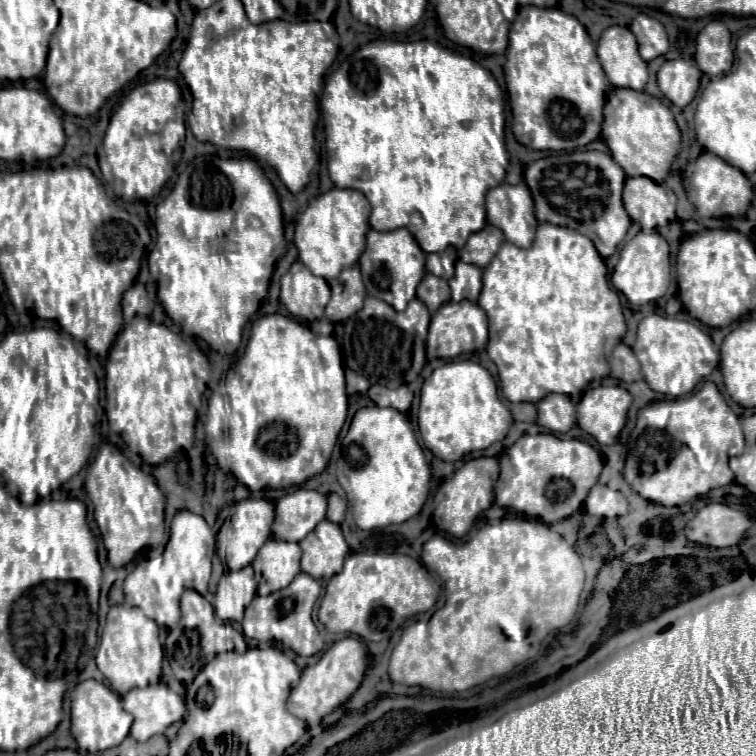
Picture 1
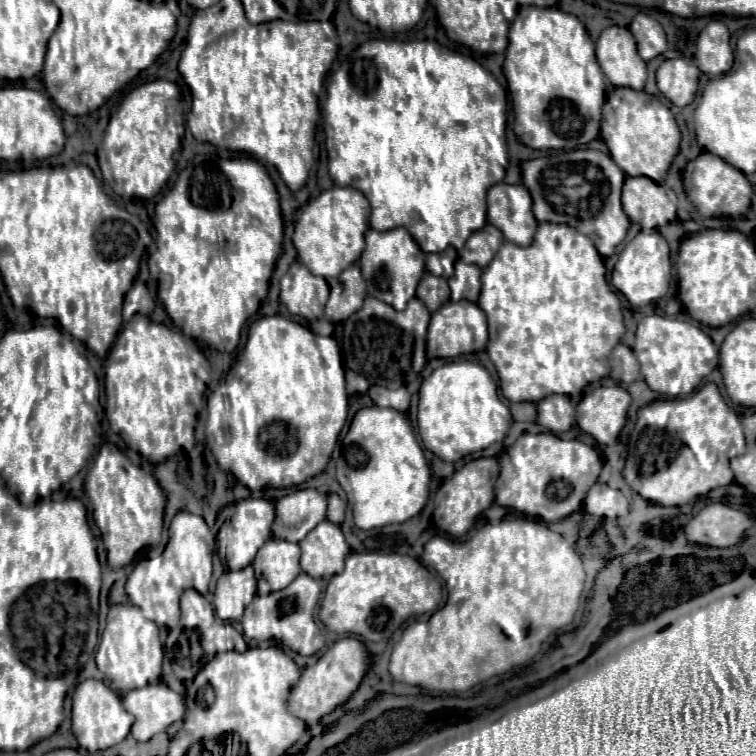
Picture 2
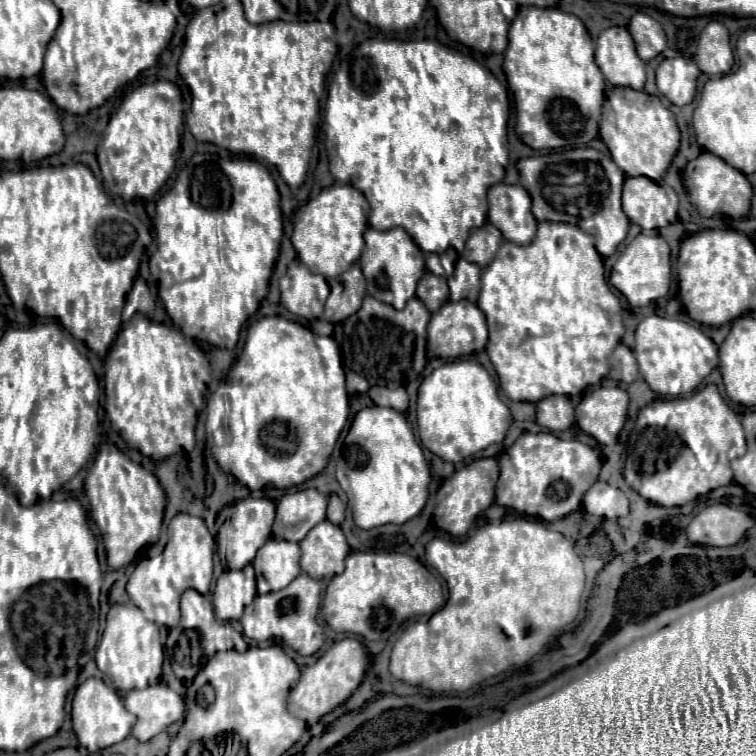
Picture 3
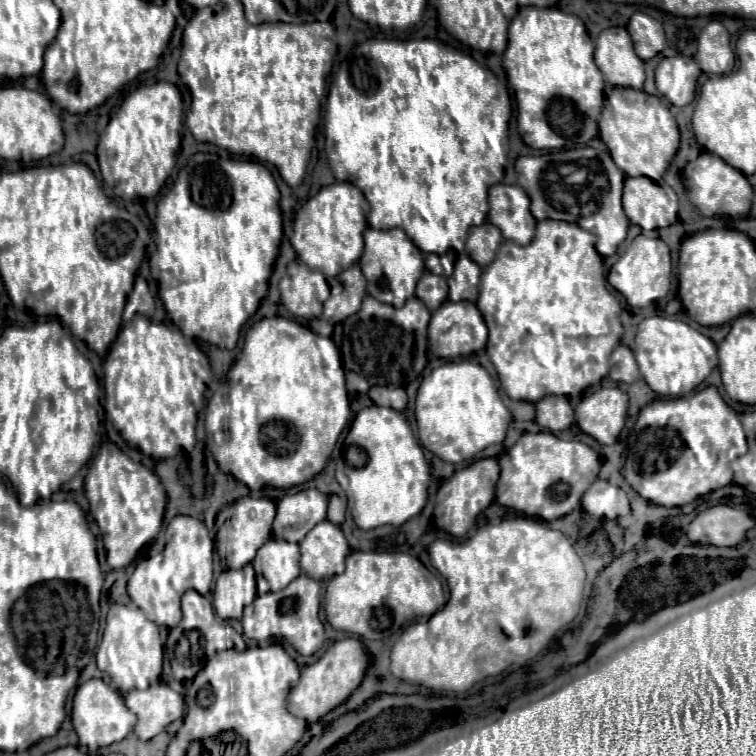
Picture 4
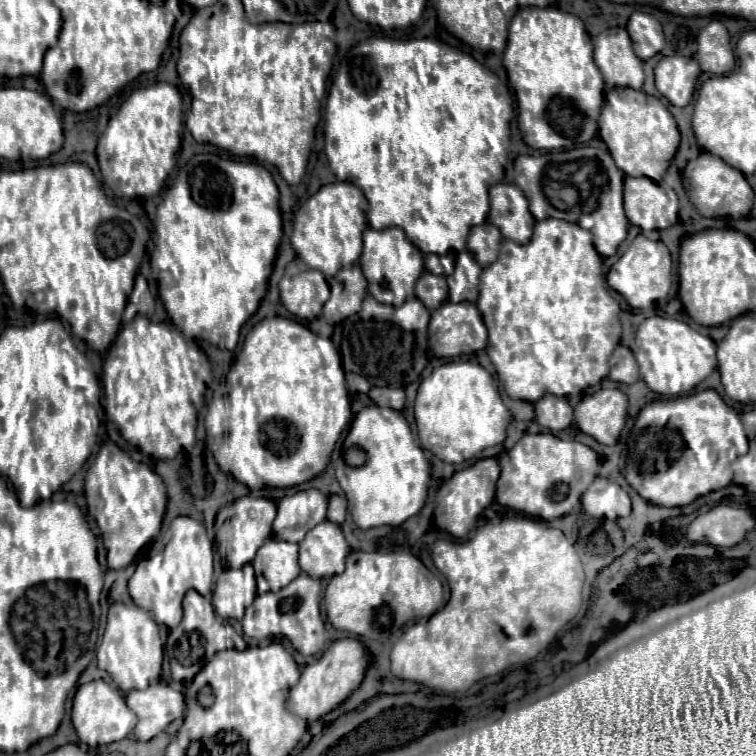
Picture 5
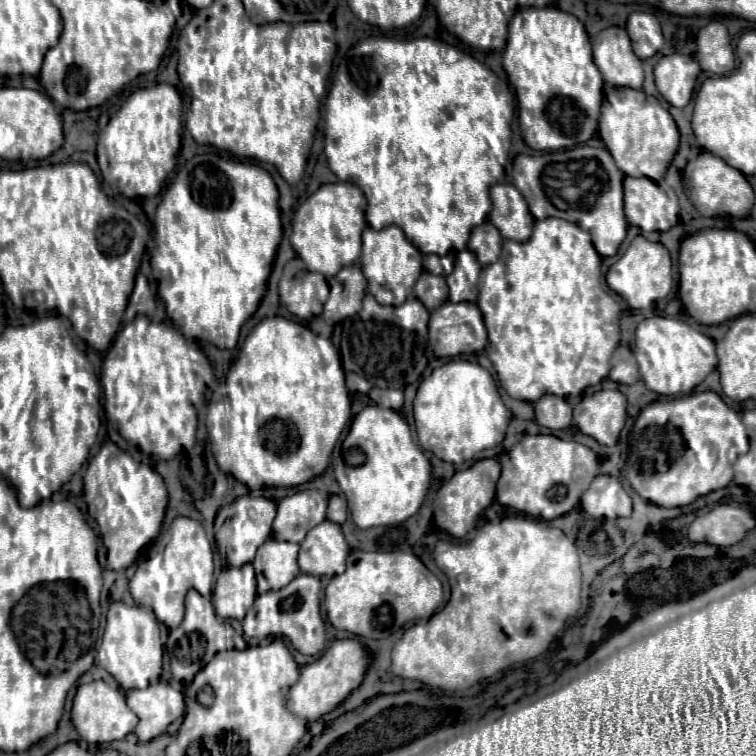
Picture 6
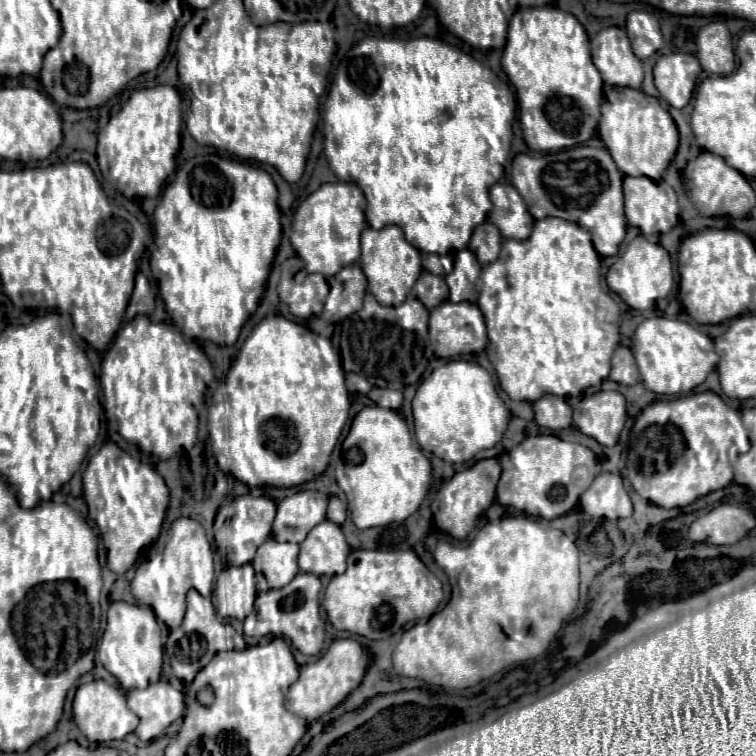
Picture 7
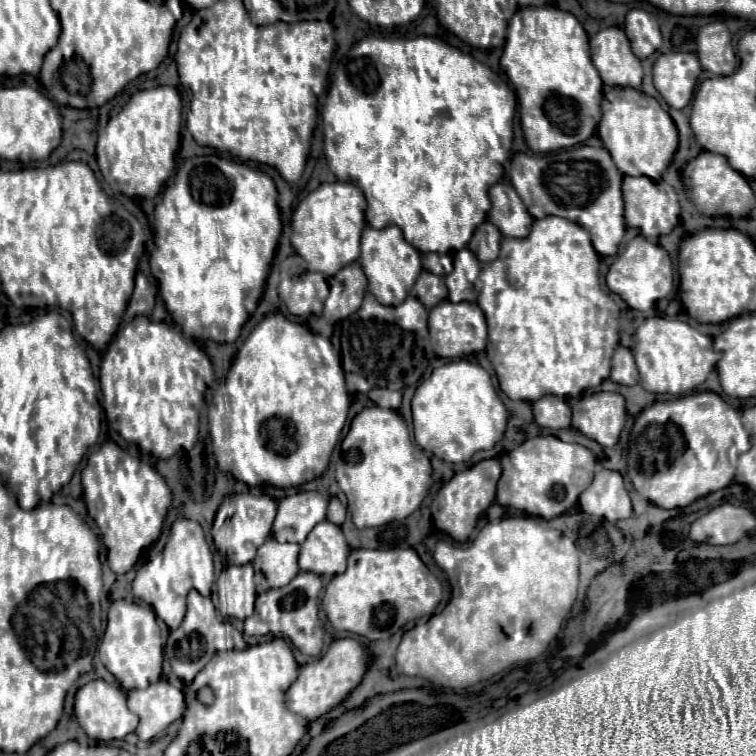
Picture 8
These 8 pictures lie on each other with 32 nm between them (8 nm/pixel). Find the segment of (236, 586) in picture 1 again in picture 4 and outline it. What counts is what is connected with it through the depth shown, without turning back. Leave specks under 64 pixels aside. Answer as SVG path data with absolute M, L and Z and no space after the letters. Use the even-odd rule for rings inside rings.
M248 564L240 570L226 570L218 576L214 588L214 610L220 618L240 620L244 606L252 604L256 596L254 568Z

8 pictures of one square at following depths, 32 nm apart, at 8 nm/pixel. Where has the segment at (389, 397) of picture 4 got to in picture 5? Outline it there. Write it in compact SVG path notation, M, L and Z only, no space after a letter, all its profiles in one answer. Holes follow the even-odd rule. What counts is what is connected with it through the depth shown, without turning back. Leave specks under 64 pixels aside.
M372 388L368 396L378 404L378 406L388 406L392 410L402 410L406 402L406 394L402 388Z

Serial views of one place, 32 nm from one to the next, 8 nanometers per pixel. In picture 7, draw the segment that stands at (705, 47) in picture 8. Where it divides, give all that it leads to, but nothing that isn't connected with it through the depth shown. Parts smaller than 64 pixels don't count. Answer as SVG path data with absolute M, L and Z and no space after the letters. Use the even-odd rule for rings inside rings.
M710 22L698 32L698 52L696 58L702 70L712 74L730 74L736 66L734 48L730 42L730 32L722 22Z

